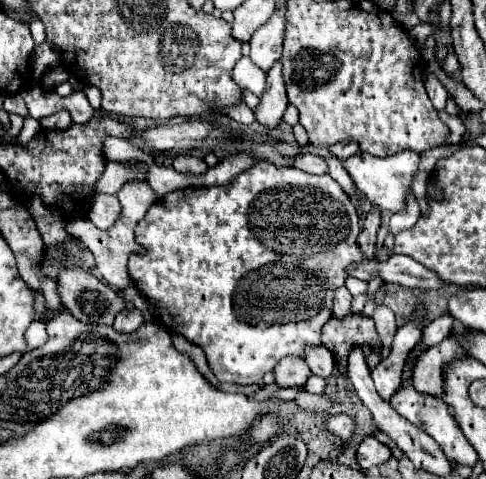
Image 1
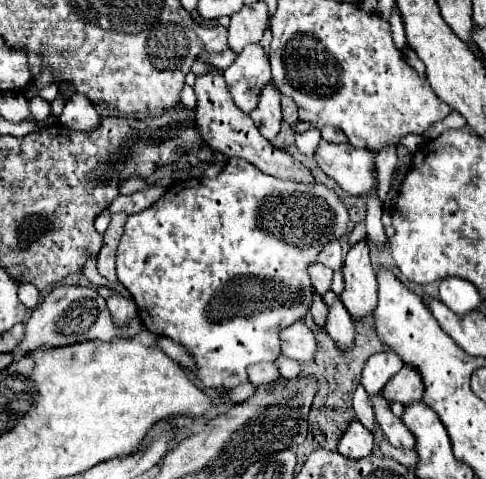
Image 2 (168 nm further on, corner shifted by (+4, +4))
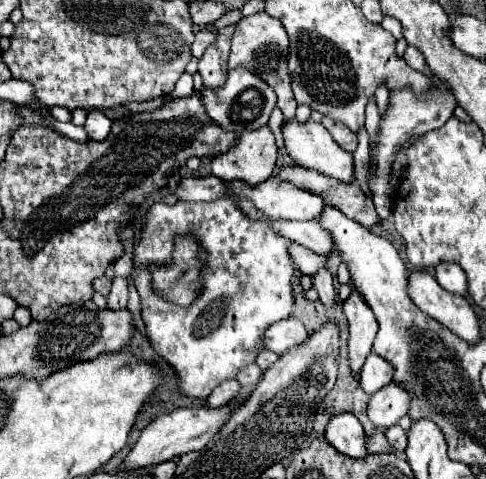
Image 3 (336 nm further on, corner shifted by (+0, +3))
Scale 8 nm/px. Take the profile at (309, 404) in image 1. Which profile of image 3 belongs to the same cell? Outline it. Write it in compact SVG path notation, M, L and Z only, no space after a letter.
M228 380L208 396L208 406L212 406L212 408L228 406L228 402L232 402L234 396L238 396L238 394L242 394L242 386L236 380Z

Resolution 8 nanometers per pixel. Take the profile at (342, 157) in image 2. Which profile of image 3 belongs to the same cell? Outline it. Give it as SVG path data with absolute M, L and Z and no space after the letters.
M284 120L282 124L282 132L284 132L284 144L286 144L286 152L294 158L296 164L316 170L324 176L336 178L340 182L352 184L354 182L354 156L350 152L346 152L344 148L340 148L334 138L330 136L330 132L314 120L308 120L304 124L300 124L298 120Z

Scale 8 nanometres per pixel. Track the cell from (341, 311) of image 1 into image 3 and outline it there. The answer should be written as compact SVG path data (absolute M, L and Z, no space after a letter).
M294 244L294 246L290 248L290 254L292 254L292 258L294 258L294 262L296 262L296 266L298 266L298 270L300 270L302 274L314 276L320 268L326 266L326 258L324 258L324 256L318 256L318 254L310 252L308 248L304 248L304 246L300 246L300 244Z

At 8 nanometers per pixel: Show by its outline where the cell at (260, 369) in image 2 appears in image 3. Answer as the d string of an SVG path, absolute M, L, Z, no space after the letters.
M248 364L246 368L242 368L242 372L238 372L238 382L242 384L244 390L252 390L258 382L260 382L262 370L256 364Z

